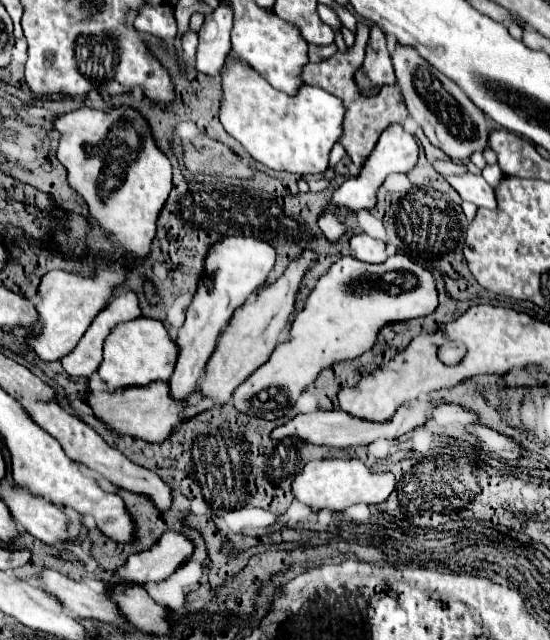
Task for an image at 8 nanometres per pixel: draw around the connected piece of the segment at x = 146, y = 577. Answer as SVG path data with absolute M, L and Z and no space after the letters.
M165 531L151 549L131 555L127 563L117 569L117 575L123 577L125 581L121 583L127 585L165 581L193 555L193 551L195 547L189 537L179 531Z

